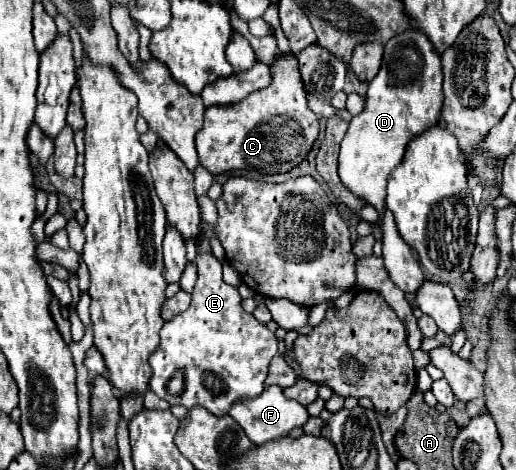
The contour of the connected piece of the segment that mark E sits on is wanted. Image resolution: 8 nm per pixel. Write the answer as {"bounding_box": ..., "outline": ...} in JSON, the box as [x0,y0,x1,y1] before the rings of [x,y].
{"bounding_box":[149,254,277,416],"outline":[[[213,254],[197,256],[195,262],[199,266],[199,278],[193,288],[191,306],[163,326],[161,344],[149,360],[153,368],[149,388],[173,406],[175,404],[183,404],[185,408],[205,406],[215,416],[225,416],[237,400],[253,398],[263,392],[269,362],[277,354],[277,336],[253,314],[247,314],[243,310],[237,288],[223,280],[221,262]]]}

